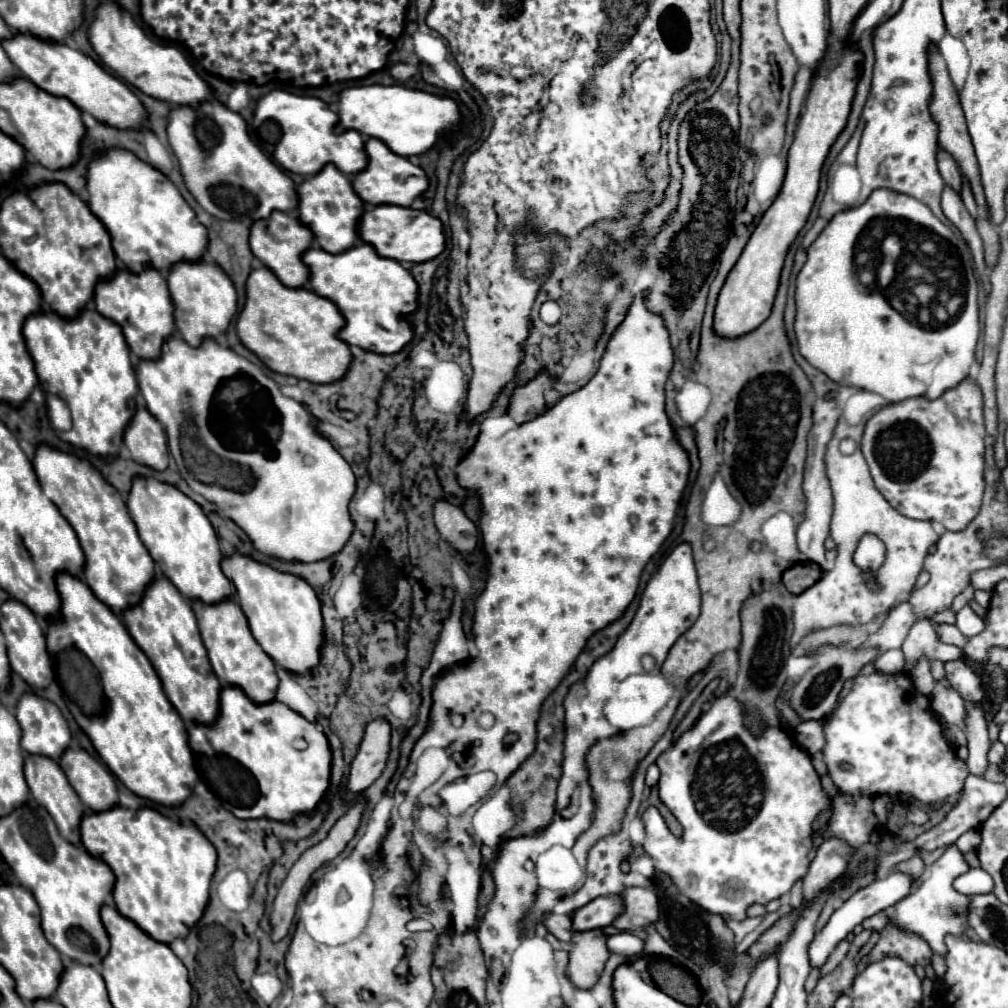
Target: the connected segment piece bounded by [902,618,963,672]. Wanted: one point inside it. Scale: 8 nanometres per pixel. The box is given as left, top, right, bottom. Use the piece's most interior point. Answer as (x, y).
(921, 639)

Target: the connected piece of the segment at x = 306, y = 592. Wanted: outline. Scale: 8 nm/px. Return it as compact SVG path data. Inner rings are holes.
M242 554L224 558L222 570L236 586L238 604L248 618L254 640L276 666L292 674L308 674L314 670L318 666L318 650L322 648L322 614L314 588L298 576L278 572Z

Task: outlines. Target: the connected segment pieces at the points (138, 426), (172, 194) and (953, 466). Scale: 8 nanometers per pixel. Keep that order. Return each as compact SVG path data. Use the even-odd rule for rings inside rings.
M138 408L126 434L124 444L130 450L134 462L152 470L166 470L170 462L166 434L160 422L146 410Z
M108 150L104 156L92 160L88 166L88 206L94 216L106 226L116 258L130 272L142 272L146 266L154 266L154 270L166 270L166 266L174 266L174 262L198 262L208 246L208 232L198 222L196 212L182 198L178 188L156 168L144 164L134 154L126 150Z
M968 378L936 400L910 398L878 410L868 422L862 452L882 496L904 516L936 520L946 530L964 530L976 516L984 494L984 418L980 386Z

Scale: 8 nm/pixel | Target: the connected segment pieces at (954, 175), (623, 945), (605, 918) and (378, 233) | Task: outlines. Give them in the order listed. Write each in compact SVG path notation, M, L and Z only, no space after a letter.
M944 150L938 152L938 168L940 168L940 174L942 174L944 182L946 182L954 192L960 192L960 188L962 188L962 176L960 176L960 172L958 172L958 168L956 168L954 158L952 158L948 152L944 152Z
M620 932L608 938L610 952L622 954L622 956L642 956L644 952L644 940L634 936L632 932Z
M618 894L600 896L574 912L572 928L576 932L606 928L614 922L614 918L618 918L618 914L622 914L622 910L624 910L622 896L618 896Z
M382 204L368 208L360 220L360 236L364 242L372 244L380 256L394 258L398 262L428 262L440 256L446 248L446 234L442 222L424 212L394 204Z

